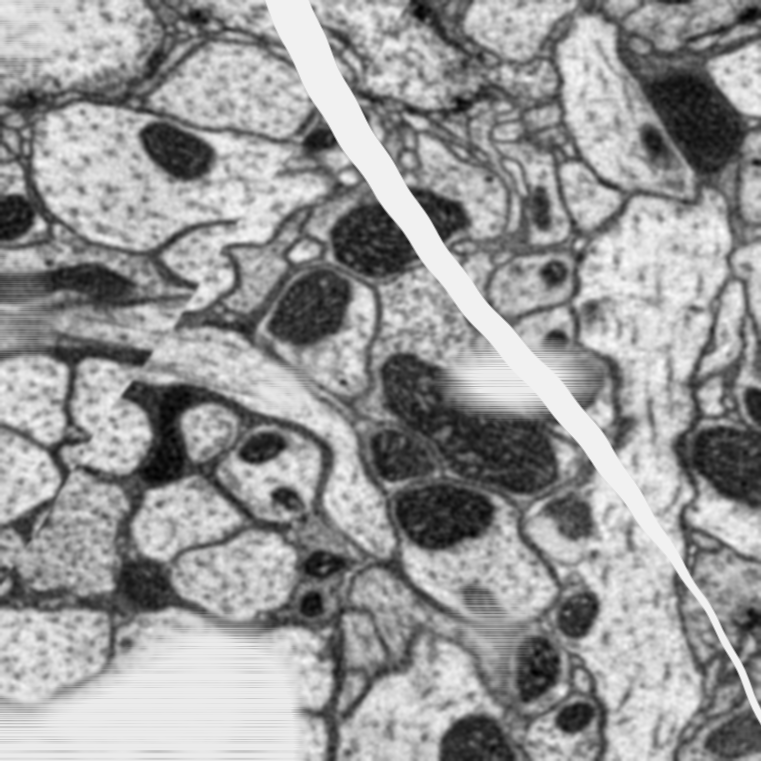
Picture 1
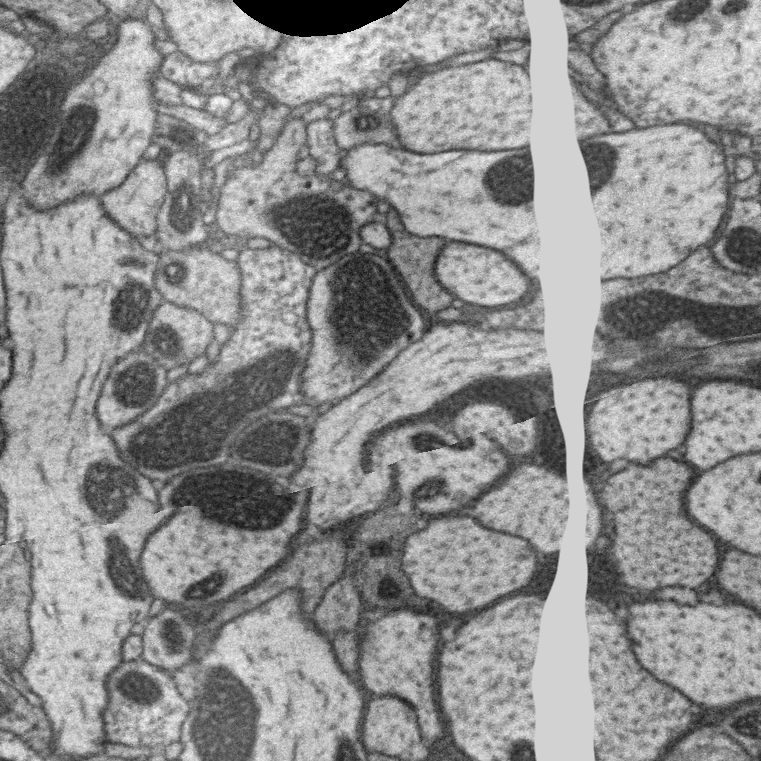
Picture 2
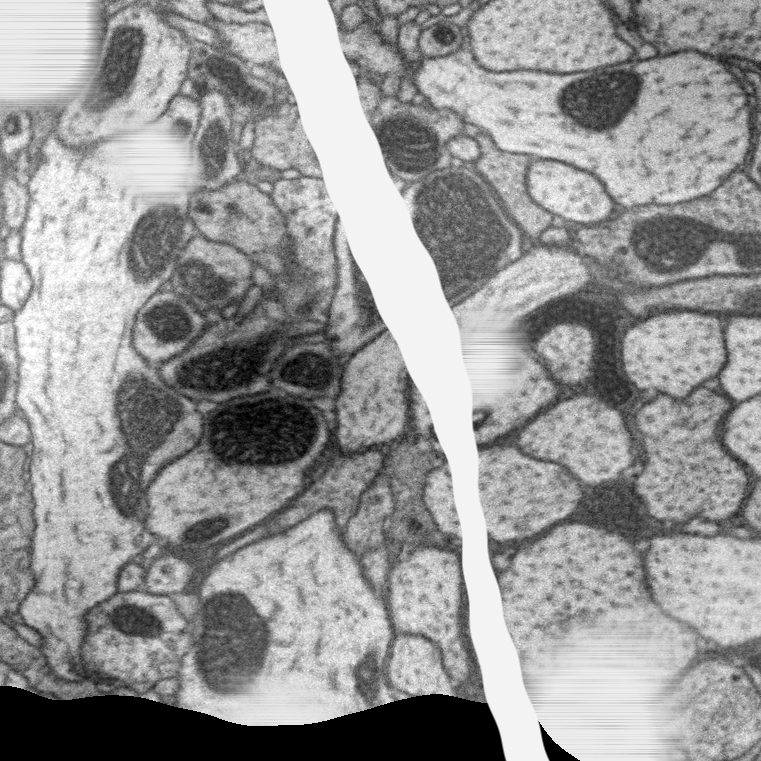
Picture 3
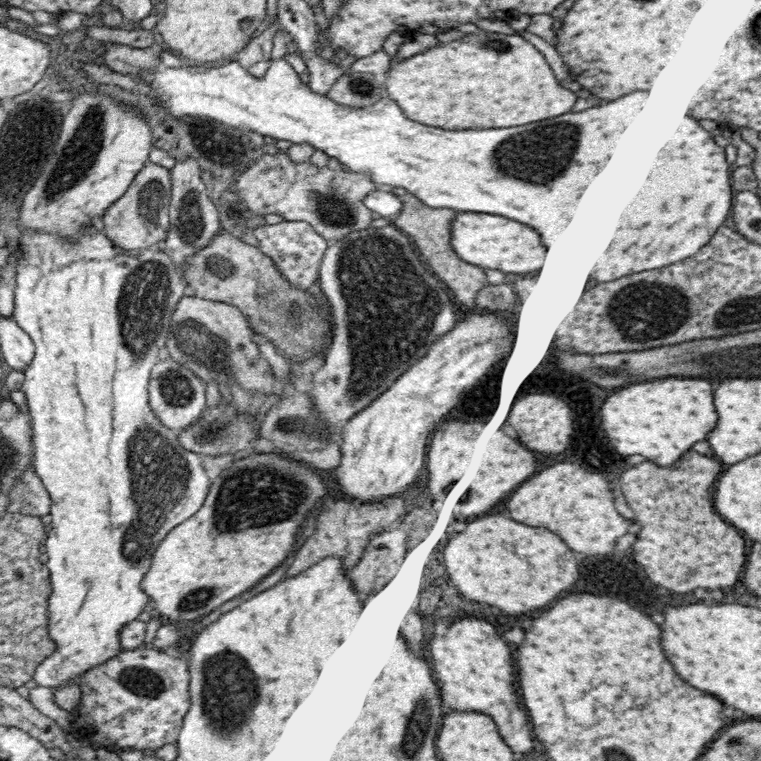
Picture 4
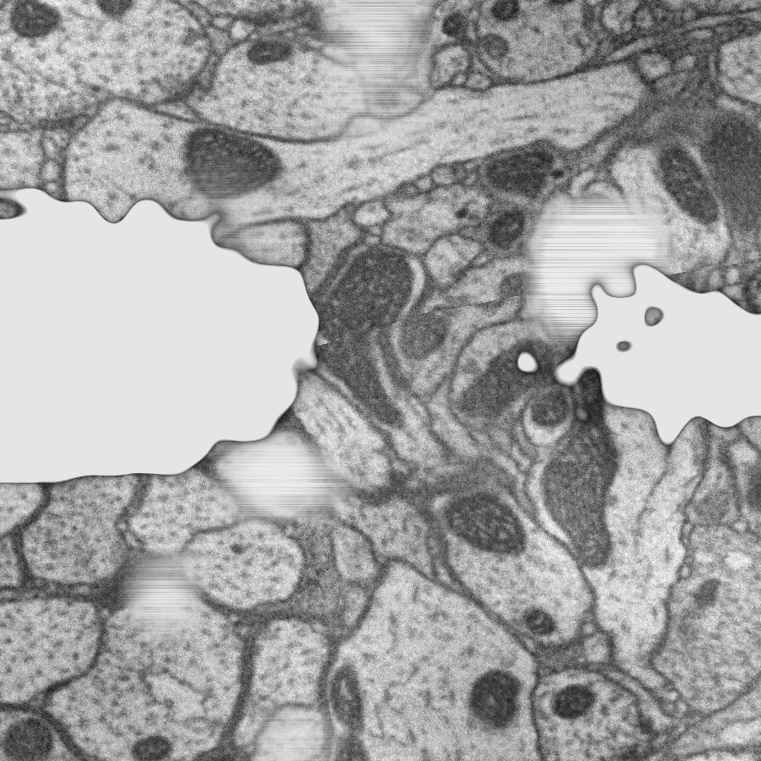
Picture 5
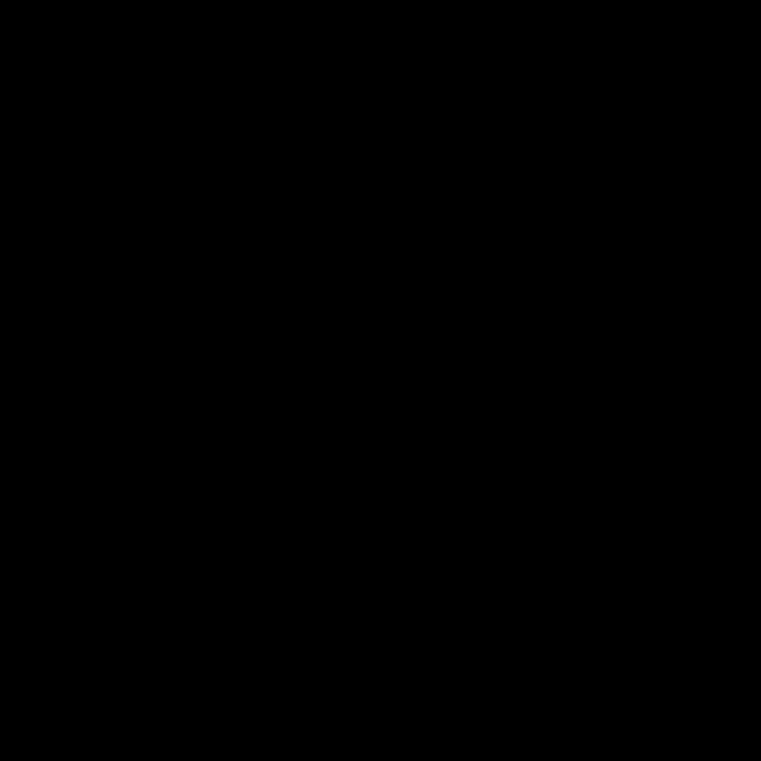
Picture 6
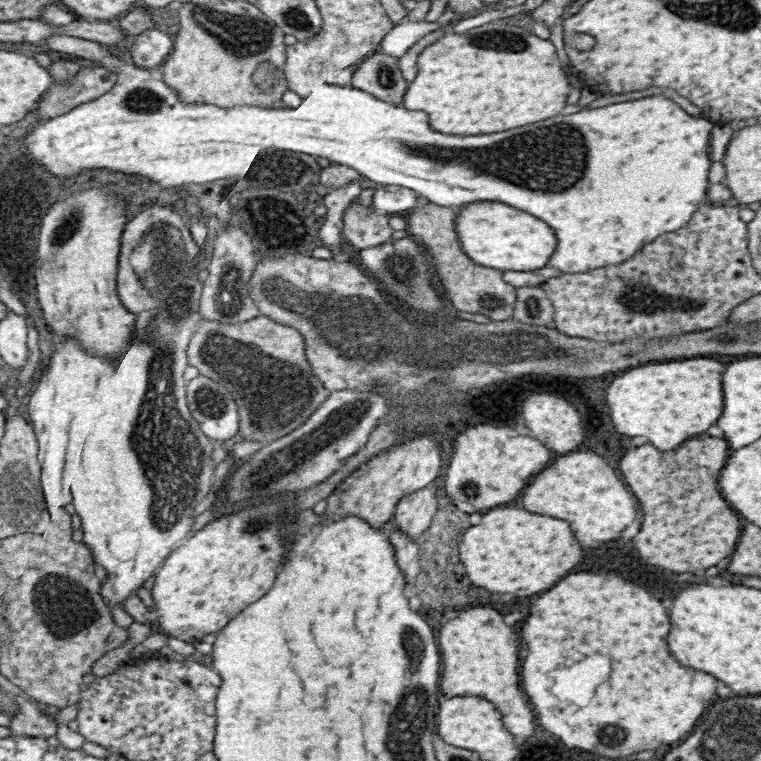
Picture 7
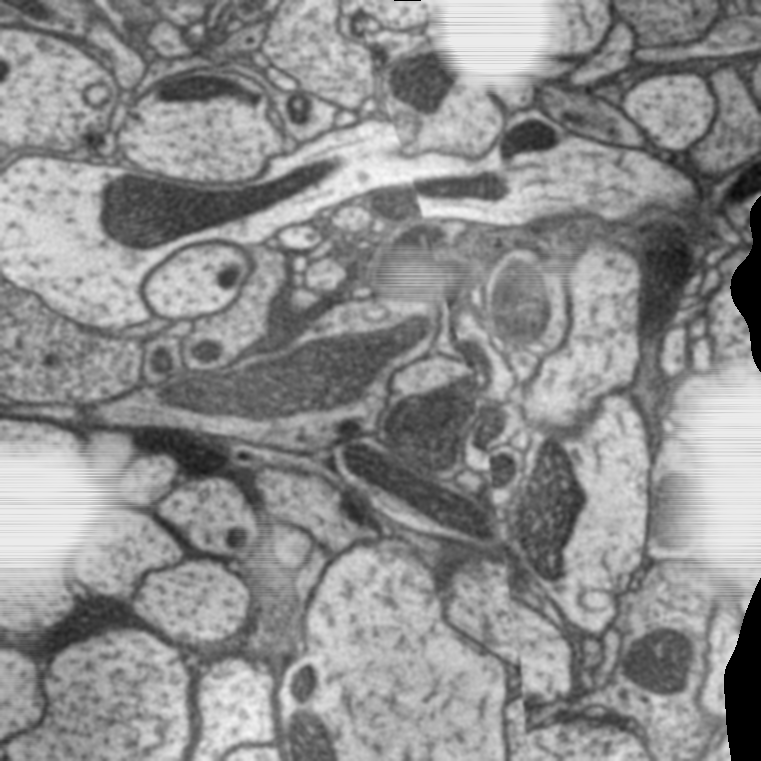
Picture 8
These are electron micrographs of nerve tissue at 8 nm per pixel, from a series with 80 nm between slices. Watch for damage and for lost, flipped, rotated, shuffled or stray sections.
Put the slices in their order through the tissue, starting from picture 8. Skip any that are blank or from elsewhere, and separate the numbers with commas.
8, 7, 5, 4, 3, 2, 1

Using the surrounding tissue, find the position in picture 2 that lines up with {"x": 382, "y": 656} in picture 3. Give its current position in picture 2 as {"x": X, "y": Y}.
{"x": 361, "y": 723}

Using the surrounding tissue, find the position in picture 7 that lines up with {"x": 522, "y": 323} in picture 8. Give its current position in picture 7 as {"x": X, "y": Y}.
{"x": 158, "y": 289}

